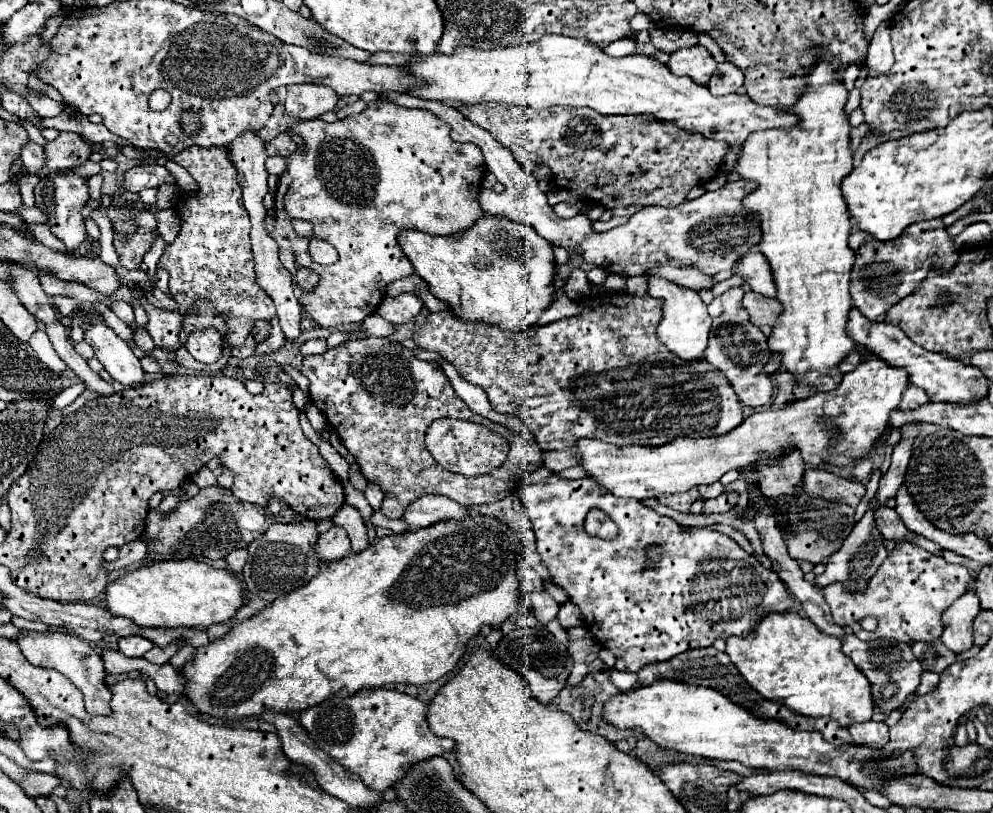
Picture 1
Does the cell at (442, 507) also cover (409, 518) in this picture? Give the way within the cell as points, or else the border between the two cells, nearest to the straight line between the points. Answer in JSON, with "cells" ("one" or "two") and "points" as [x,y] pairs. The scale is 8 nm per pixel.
{"cells":"one","points":[[436,513],[420,517]]}

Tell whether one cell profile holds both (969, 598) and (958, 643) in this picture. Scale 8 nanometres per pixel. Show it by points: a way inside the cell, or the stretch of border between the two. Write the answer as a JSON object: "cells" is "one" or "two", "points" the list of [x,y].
{"cells":"one","points":[[957,621]]}

